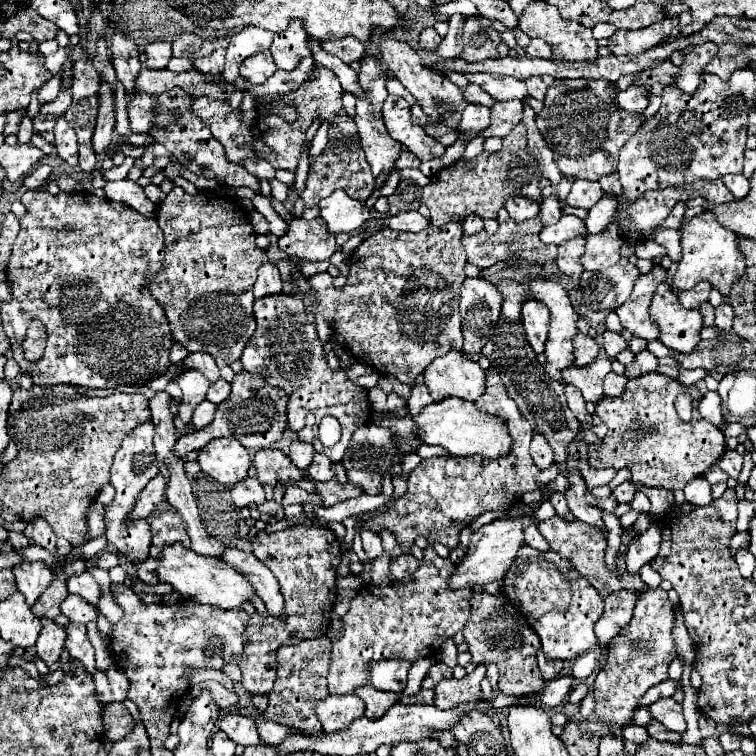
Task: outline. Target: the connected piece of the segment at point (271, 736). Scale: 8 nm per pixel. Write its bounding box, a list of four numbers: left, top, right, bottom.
[255,715,307,745]

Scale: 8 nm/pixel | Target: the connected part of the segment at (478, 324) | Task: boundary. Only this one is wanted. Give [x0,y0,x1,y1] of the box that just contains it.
[459,279,501,355]

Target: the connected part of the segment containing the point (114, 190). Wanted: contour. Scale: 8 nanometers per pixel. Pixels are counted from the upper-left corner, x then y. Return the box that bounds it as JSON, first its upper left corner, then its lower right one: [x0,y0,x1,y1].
[105,181,157,217]

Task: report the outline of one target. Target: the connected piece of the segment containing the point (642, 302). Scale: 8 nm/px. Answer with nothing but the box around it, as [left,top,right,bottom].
[617,265,667,341]

